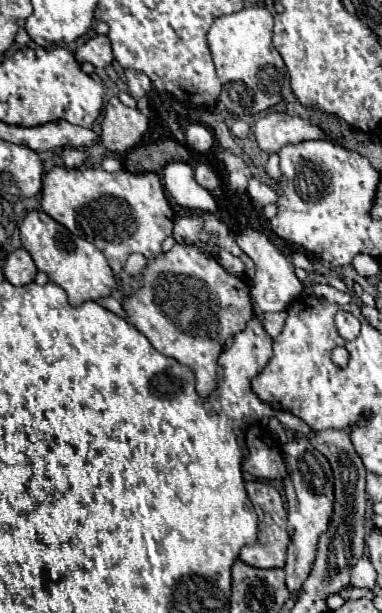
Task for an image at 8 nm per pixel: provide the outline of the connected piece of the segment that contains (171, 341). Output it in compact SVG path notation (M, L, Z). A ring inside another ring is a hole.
M175 244L167 254L151 260L141 274L141 288L133 296L123 300L123 308L129 314L129 320L141 334L149 338L155 350L169 358L175 358L195 374L195 390L201 398L209 398L217 388L217 358L223 350L225 340L243 330L253 314L247 280L225 272L219 262L207 258L205 252L201 252L193 244Z

